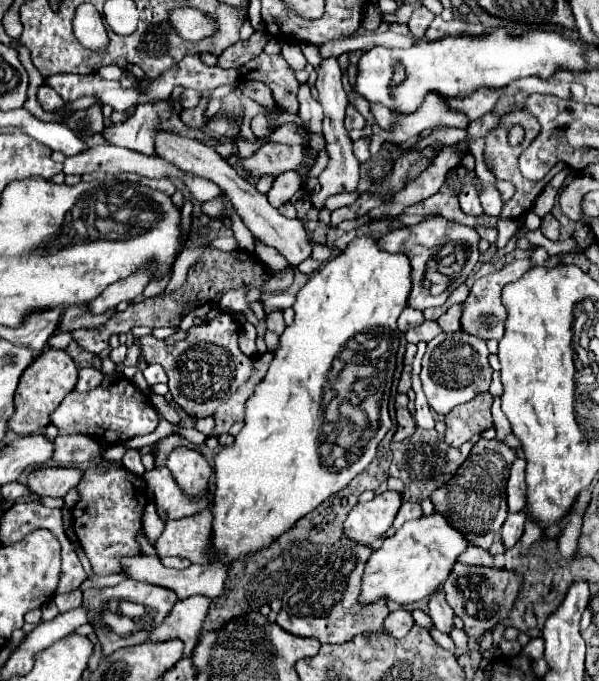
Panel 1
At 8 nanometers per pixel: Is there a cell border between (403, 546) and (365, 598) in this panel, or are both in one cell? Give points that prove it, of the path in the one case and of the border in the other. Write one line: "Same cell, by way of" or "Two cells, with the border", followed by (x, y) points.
Same cell, by way of (389, 575)

